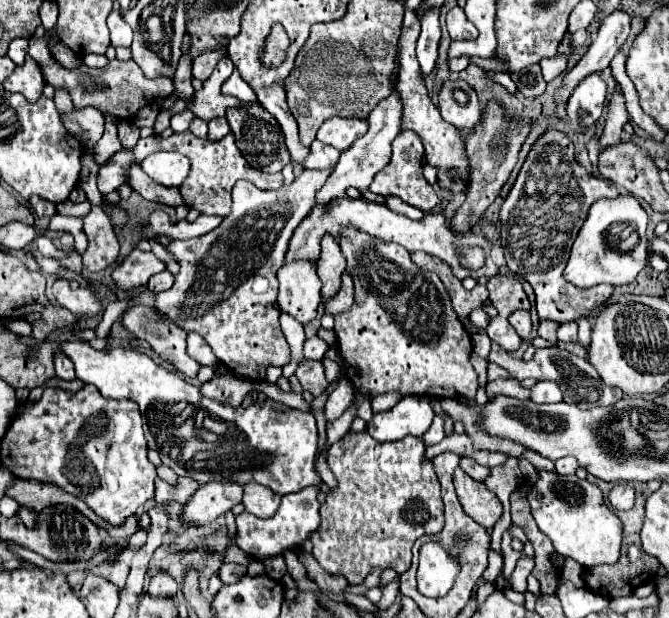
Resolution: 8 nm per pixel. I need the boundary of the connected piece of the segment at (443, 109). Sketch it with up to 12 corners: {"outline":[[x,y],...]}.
{"outline":[[446,80],[438,108],[456,128],[474,128],[482,106],[468,82]]}

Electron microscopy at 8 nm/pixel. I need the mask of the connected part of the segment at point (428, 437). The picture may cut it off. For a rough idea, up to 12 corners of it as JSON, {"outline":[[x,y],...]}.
{"outline":[[440,416],[422,436],[424,444],[440,442],[444,434],[444,420]]}

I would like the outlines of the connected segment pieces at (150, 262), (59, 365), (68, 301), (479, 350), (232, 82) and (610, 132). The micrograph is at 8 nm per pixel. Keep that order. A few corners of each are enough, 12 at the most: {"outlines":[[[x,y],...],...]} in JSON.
{"outlines":[[[134,248],[111,277],[128,292],[144,286],[166,264]],[[54,354],[56,376],[74,380],[74,364]],[[58,278],[52,294],[76,316],[96,316],[102,310],[94,292],[72,290]],[[486,332],[473,335],[473,351],[488,360],[492,342]],[[238,70],[222,86],[222,92],[246,104],[258,104],[254,90]],[[620,86],[610,102],[600,146],[620,142],[628,122]]]}

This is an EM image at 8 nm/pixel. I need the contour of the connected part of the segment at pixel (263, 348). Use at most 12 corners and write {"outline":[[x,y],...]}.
{"outline":[[330,168],[240,180],[156,308],[240,378],[290,362],[276,272]]}

